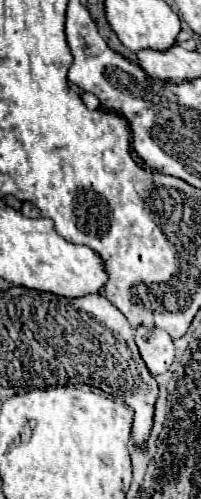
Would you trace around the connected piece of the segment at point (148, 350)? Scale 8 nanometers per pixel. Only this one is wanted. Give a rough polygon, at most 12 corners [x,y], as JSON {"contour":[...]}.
{"contour":[[138,327],[136,345],[152,375],[168,371],[174,341]]}

